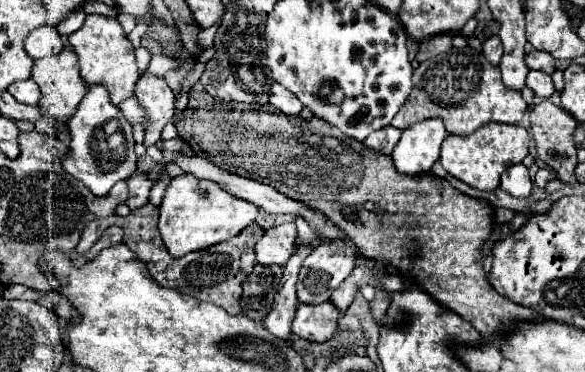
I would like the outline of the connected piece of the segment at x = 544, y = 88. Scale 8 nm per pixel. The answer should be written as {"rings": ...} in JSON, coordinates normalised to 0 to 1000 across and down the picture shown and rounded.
{"rings":[[[904,191],[901,228],[915,245],[918,261],[938,261],[949,250],[949,228],[945,228],[942,202],[935,202],[928,191]]]}

